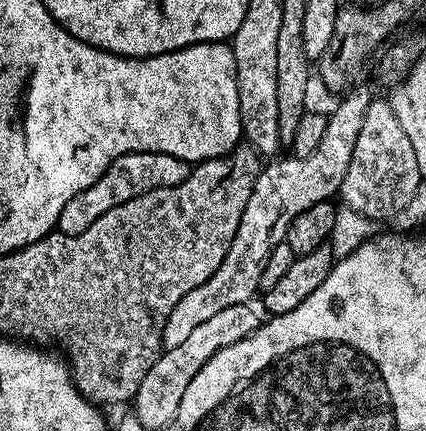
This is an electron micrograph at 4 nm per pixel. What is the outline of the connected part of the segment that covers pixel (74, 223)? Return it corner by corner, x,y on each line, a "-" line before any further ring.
127,153
116,157
106,167
106,171
91,185
85,193
74,195
56,220
56,229
66,235
78,235
101,217
110,207
126,203
143,193
149,193
162,187
174,187
187,179
190,172
189,162
165,153

